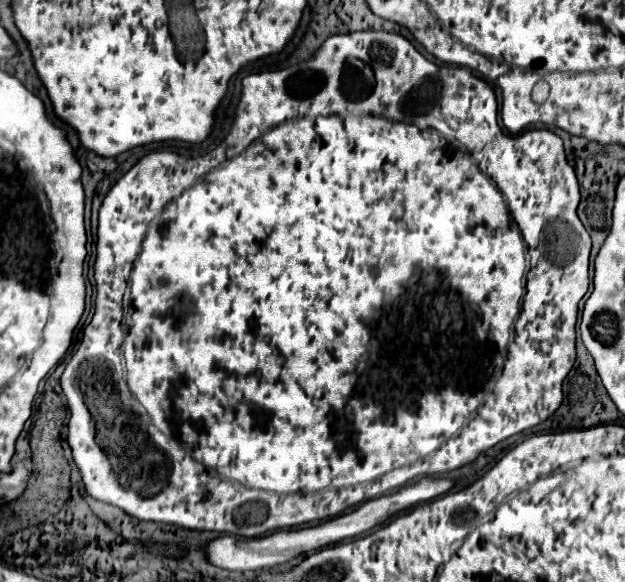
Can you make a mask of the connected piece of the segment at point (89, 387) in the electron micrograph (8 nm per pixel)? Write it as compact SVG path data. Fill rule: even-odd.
M350 32L350 34L336 34L330 36L322 48L316 52L316 56L300 66L276 70L276 72L260 72L250 74L242 80L242 98L236 110L236 120L230 130L230 134L224 138L222 146L218 146L214 152L200 157L185 157L172 152L155 151L140 158L128 174L124 174L116 186L106 194L102 206L100 206L100 224L98 224L98 244L96 244L96 264L94 264L94 276L96 276L96 312L92 316L92 322L84 328L82 342L78 350L72 354L70 362L66 364L64 374L60 376L60 386L62 392L68 400L70 408L70 422L68 422L68 444L72 448L72 458L74 464L78 466L82 474L82 482L86 486L86 492L100 502L118 506L126 514L144 520L144 522L164 522L164 524L174 524L190 530L212 530L212 532L222 532L222 534L236 534L244 538L260 536L276 528L288 528L288 526L300 526L306 522L320 522L328 520L328 516L338 516L366 500L378 498L391 492L401 489L419 478L425 476L437 476L456 470L472 460L476 456L498 442L528 430L532 426L538 426L540 422L548 420L558 406L562 404L562 382L568 376L568 372L574 368L576 362L576 316L578 316L578 302L582 296L588 292L588 258L590 258L590 234L586 232L584 224L580 222L576 208L580 202L580 190L578 190L578 180L572 170L572 166L566 162L564 156L564 144L562 138L556 136L554 132L542 128L542 130L528 130L524 134L508 134L498 126L496 118L496 94L492 86L480 78L476 78L470 70L460 68L460 66L438 66L430 62L420 50L404 36L394 34L394 32ZM524 258L530 258L530 272L526 276L526 292L522 288L522 276L524 276ZM130 284L130 300L128 306L124 306L124 294ZM500 352L506 356L504 368L502 368L502 384L494 384L492 398L488 398L488 368L492 366L490 354ZM468 392L482 392L486 394L484 406L476 410L476 418L468 420L468 406L466 406L466 394ZM136 404L142 404L146 410L150 422L160 430L166 438L170 438L168 444L160 444L152 438L128 438L126 424L130 426L132 434L136 430L144 430L146 424L142 424L136 416Z

